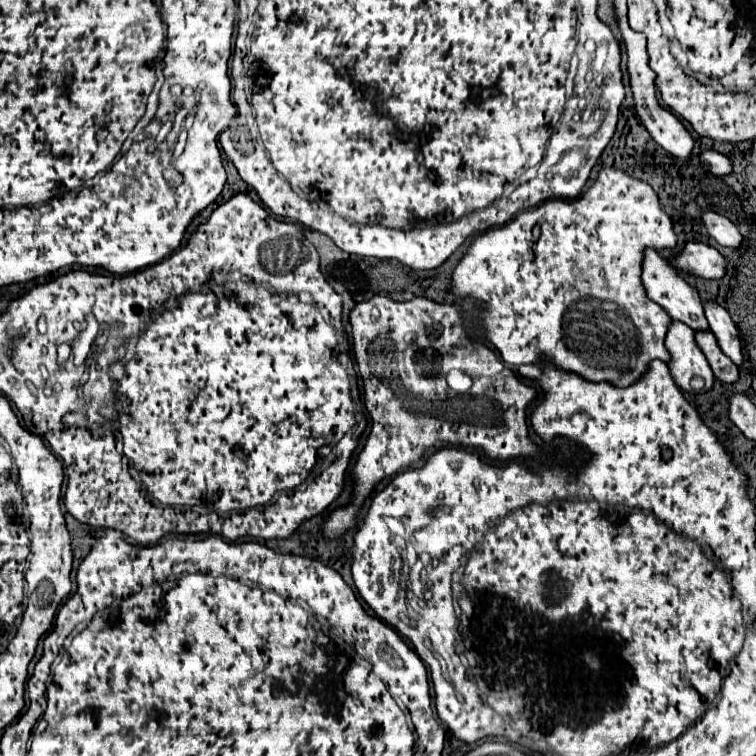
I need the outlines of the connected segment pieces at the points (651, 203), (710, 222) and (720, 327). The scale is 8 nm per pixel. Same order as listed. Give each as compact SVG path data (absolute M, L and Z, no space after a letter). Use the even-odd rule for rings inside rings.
M605 168L599 172L597 176L597 182L577 200L547 200L545 204L541 204L539 208L535 210L527 210L527 212L521 212L513 222L501 226L501 228L493 228L481 236L477 236L471 244L471 248L467 250L467 254L461 258L461 262L457 264L455 272L453 272L453 292L457 296L473 296L477 300L483 300L483 310L481 310L481 316L483 316L483 326L487 330L487 338L489 342L501 352L501 358L505 364L509 366L521 366L521 364L537 364L539 358L545 358L545 360L551 360L555 366L559 366L561 370L571 370L571 372L577 372L581 374L583 378L591 380L591 382L601 382L601 380L607 380L615 386L631 386L645 370L647 370L647 364L655 358L667 362L669 360L669 352L663 344L665 340L665 334L667 334L667 326L671 322L671 318L667 316L667 312L651 302L647 296L645 296L645 290L641 286L641 278L639 278L639 272L641 272L641 258L643 258L643 248L645 246L651 246L655 250L659 248L673 248L677 244L677 236L673 232L673 224L671 224L671 218L661 210L659 206L659 198L657 194L653 192L653 188L637 178L631 178L627 176L625 172L621 170L613 170L613 168ZM533 226L539 226L541 228L541 236L537 242L533 242ZM603 286L607 286L607 302L603 302ZM577 302L589 302L589 308L597 308L597 310L569 310L573 308Z
M707 210L707 212L703 212L701 222L705 224L709 236L713 236L721 246L739 248L743 236L727 216L721 216L721 214L713 212L713 210Z
M715 300L703 302L703 308L705 308L709 328L715 334L721 350L739 366L743 362L741 342L739 342L739 332L735 328L729 312L723 306L719 306Z

